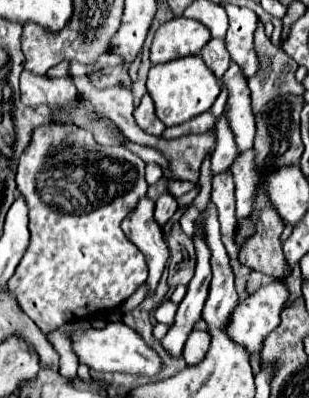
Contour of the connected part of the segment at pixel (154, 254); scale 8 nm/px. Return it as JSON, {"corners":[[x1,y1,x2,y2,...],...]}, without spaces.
{"corners":[[142,197,138,205,122,221,122,231,146,257,146,263,150,267,150,273,148,273,150,291,156,289,170,255,162,229,156,227,152,217,154,217,154,201,150,201,148,197]]}

